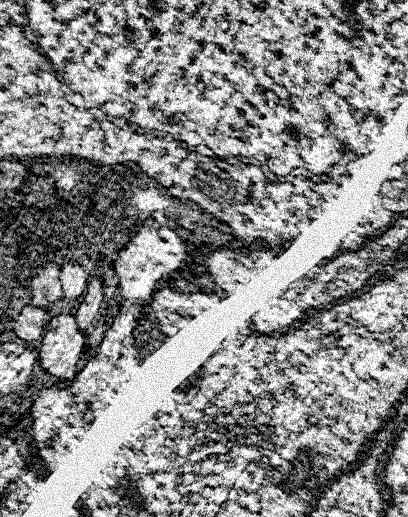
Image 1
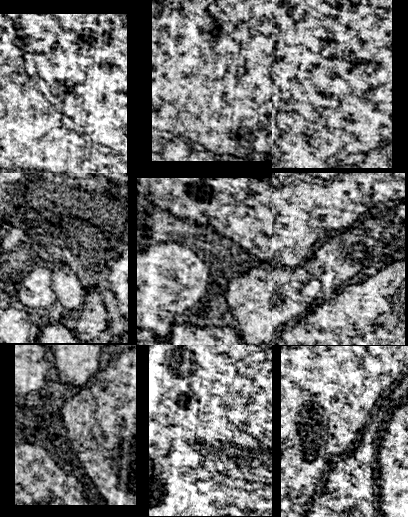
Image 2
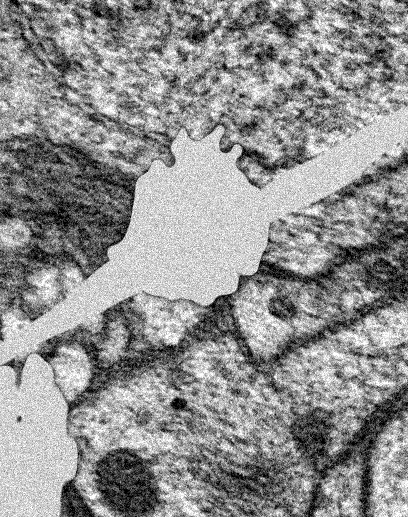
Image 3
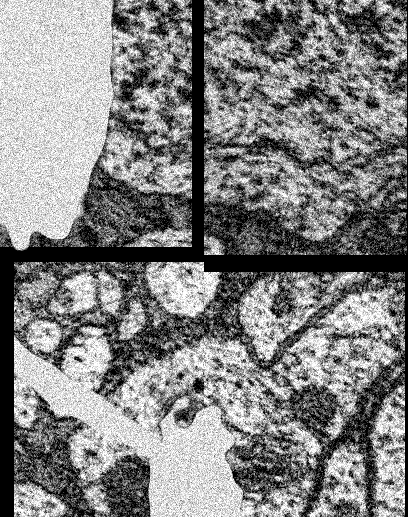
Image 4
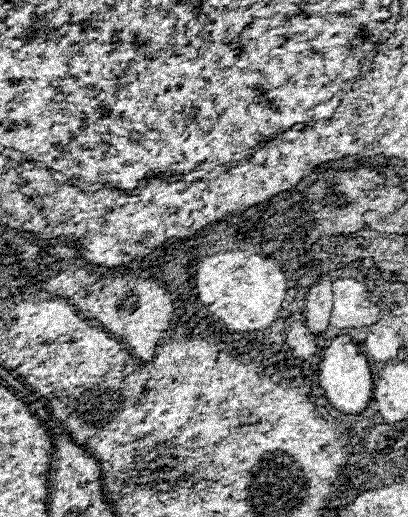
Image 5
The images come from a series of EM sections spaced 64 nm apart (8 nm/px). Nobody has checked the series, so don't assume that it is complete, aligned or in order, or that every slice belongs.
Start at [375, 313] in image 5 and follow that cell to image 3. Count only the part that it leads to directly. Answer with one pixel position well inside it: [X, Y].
[43, 290]

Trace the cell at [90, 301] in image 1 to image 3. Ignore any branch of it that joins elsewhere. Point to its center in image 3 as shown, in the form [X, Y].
[110, 350]

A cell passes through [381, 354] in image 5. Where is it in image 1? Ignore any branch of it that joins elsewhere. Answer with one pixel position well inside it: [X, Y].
[30, 325]

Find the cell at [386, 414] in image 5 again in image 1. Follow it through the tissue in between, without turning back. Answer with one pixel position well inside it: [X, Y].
[7, 367]

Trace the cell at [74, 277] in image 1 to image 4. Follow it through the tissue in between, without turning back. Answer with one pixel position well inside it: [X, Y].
[111, 292]

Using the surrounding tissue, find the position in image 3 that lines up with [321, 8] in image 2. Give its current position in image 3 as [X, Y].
[340, 0]

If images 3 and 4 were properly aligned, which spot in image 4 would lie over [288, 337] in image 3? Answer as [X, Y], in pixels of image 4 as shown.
[284, 333]

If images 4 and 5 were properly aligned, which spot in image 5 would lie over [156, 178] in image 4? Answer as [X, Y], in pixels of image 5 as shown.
[243, 189]

